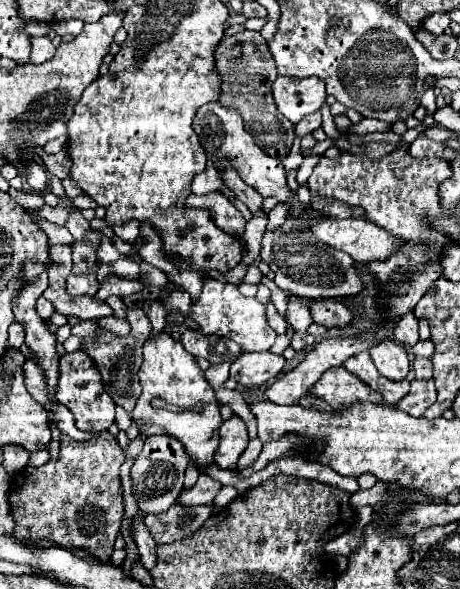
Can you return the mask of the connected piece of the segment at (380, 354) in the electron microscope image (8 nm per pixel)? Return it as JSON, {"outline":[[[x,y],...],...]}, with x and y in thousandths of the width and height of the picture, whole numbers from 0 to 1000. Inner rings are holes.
{"outline":[[[837,577],[807,594],[807,608],[824,628],[828,638],[846,645],[876,645],[889,632],[889,608],[872,584],[859,584],[850,577]]]}

